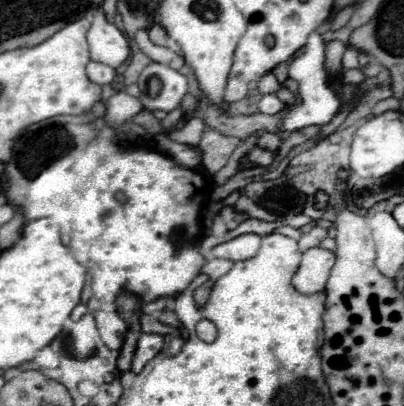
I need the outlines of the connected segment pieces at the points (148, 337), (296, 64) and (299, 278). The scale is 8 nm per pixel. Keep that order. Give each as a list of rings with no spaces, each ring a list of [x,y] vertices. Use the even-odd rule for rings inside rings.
[[[142,334],[138,340],[138,348],[132,360],[132,372],[140,374],[142,368],[146,366],[146,362],[150,362],[164,346],[164,338],[156,336],[156,334]]]
[[[312,32],[308,42],[306,42],[306,46],[302,48],[302,52],[296,58],[292,58],[288,76],[300,84],[302,104],[300,106],[292,106],[288,110],[288,114],[284,118],[284,124],[282,124],[282,130],[284,132],[294,132],[296,128],[304,128],[304,126],[312,126],[312,124],[318,124],[318,126],[328,124],[330,118],[338,112],[340,100],[336,98],[334,90],[330,90],[328,76],[324,72],[324,40],[322,40],[322,36],[318,32]],[[296,118],[300,118],[298,126],[296,126]]]
[[[310,248],[302,254],[302,264],[292,278],[292,284],[302,294],[324,290],[330,270],[336,264],[336,254],[324,248]]]

